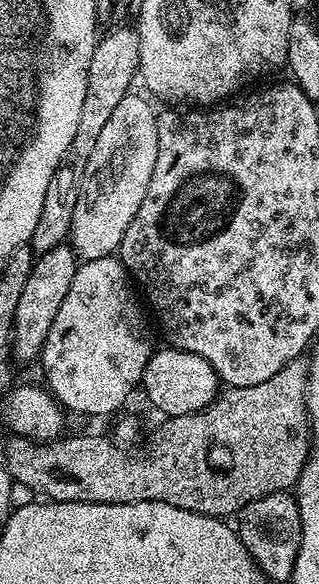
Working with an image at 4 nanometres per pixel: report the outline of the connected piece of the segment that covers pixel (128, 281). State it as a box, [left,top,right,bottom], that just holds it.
[41,255,153,415]

